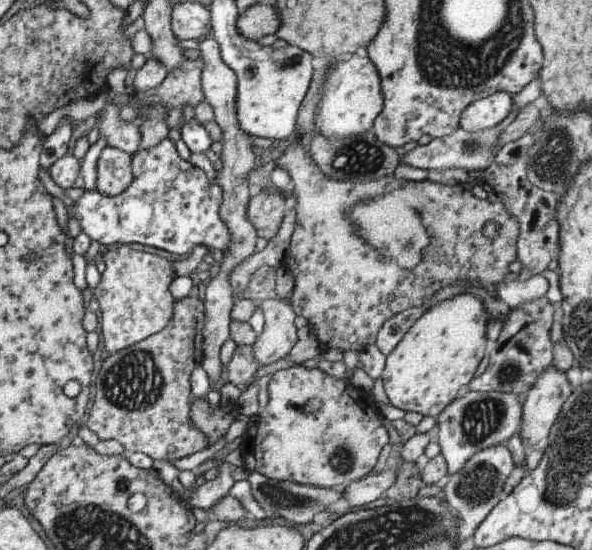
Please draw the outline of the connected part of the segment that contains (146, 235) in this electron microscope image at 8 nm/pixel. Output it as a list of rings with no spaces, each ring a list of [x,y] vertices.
[[[169,138],[153,147],[137,150],[130,158],[130,168],[132,180],[121,193],[107,196],[97,190],[84,190],[71,209],[71,215],[75,213],[79,219],[80,229],[99,242],[102,250],[109,249],[109,245],[150,245],[183,257],[191,253],[195,245],[203,245],[206,249],[219,249],[222,254],[230,237],[218,214],[221,189],[207,179],[201,169],[182,160]]]

